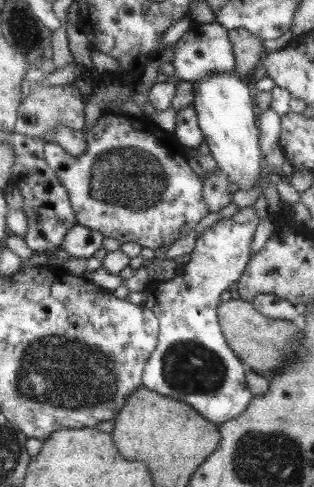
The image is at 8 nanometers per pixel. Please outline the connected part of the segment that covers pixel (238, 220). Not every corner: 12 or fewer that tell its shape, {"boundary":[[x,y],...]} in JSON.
{"boundary":[[253,206],[201,232],[140,304],[159,336],[143,387],[218,426],[254,396],[219,326]]}

